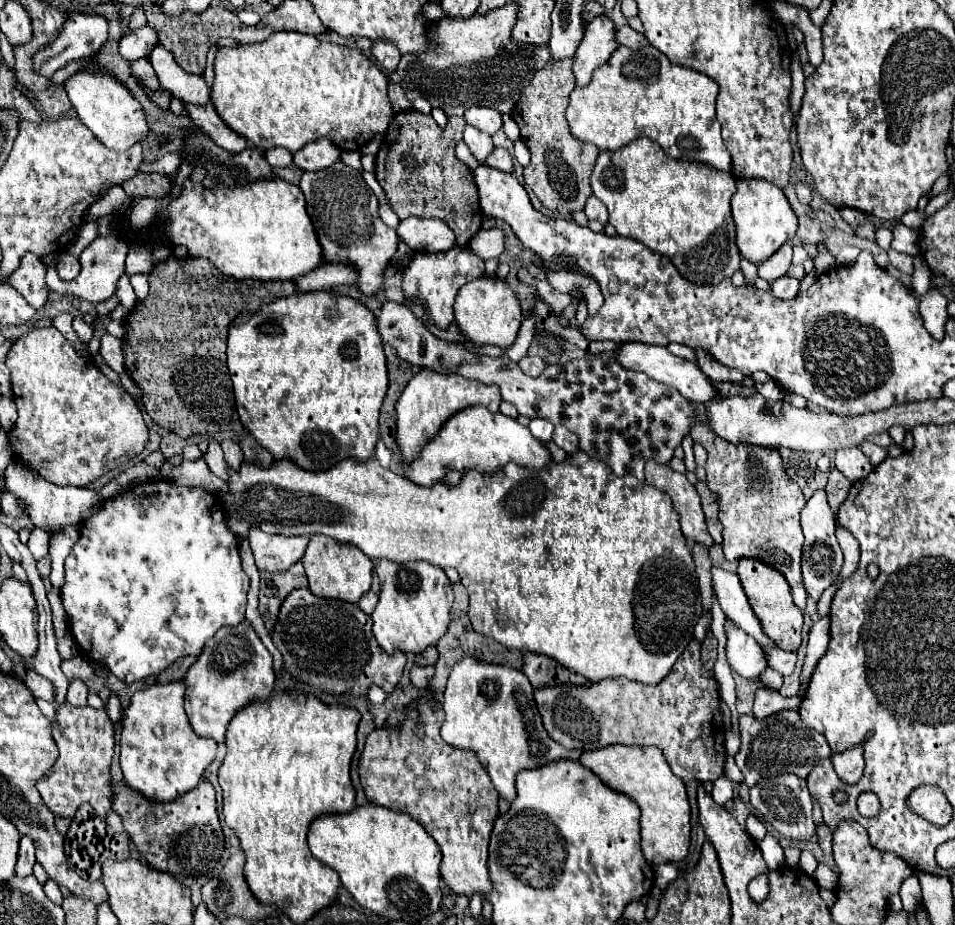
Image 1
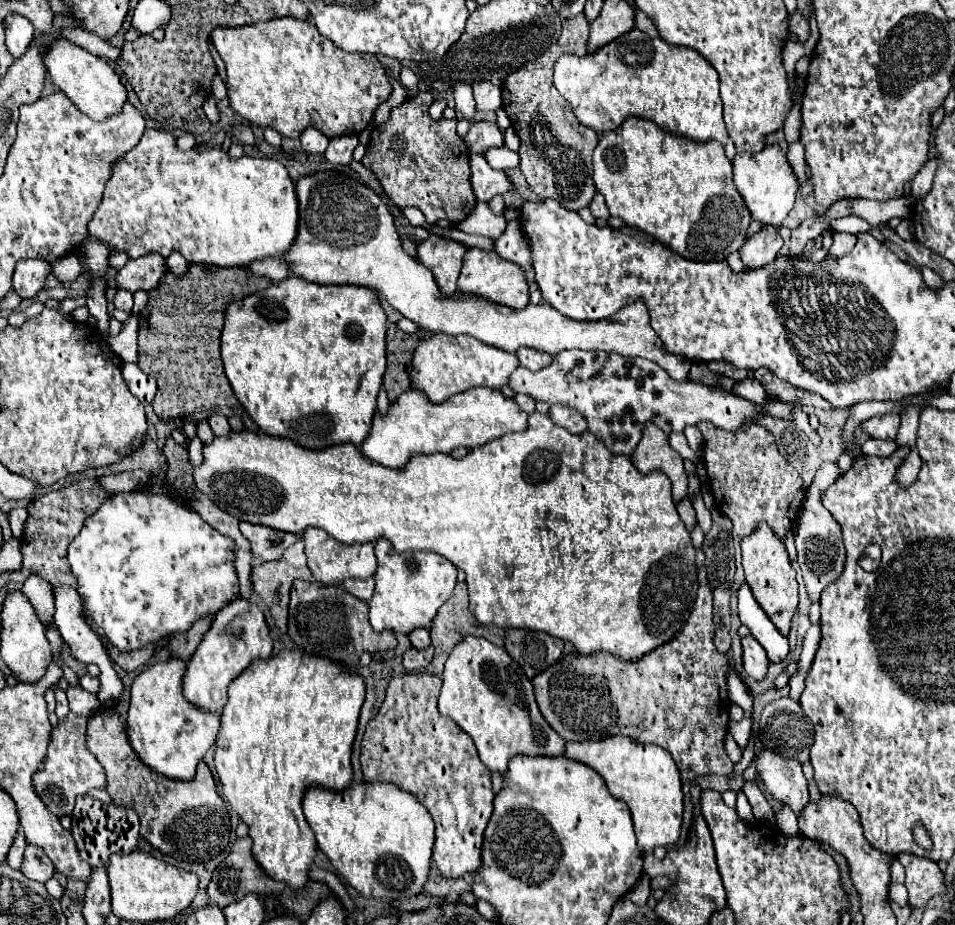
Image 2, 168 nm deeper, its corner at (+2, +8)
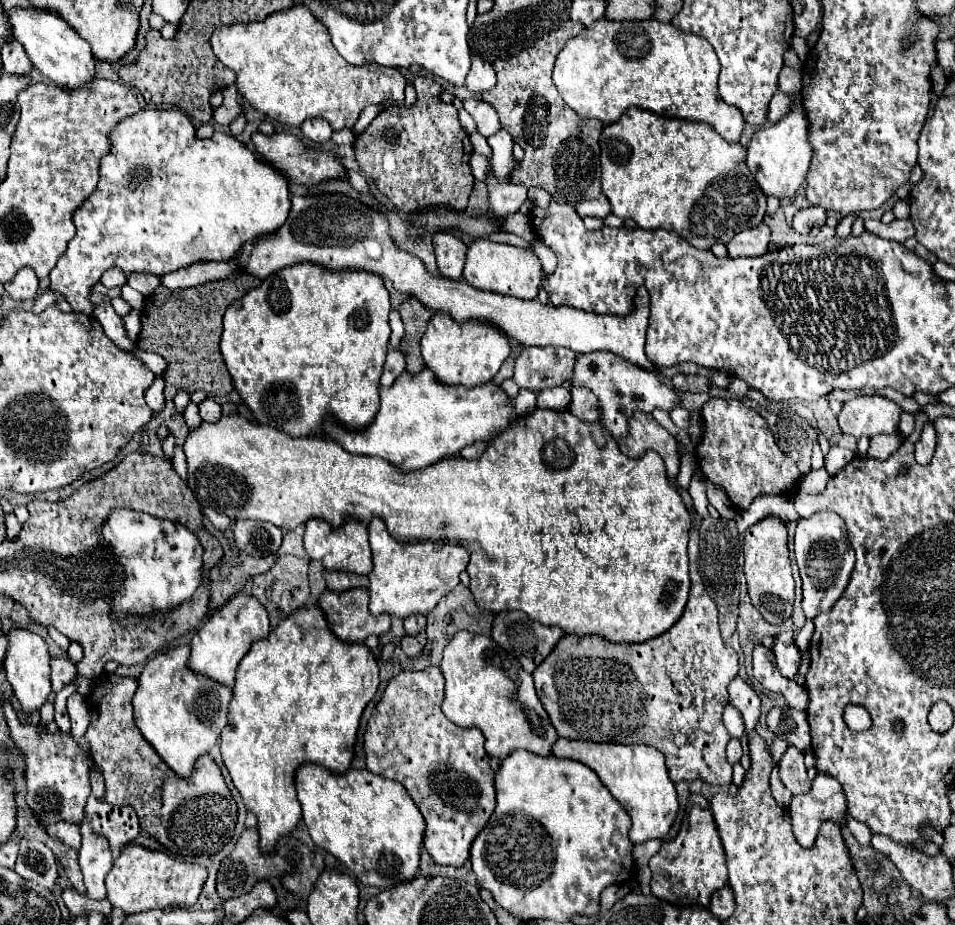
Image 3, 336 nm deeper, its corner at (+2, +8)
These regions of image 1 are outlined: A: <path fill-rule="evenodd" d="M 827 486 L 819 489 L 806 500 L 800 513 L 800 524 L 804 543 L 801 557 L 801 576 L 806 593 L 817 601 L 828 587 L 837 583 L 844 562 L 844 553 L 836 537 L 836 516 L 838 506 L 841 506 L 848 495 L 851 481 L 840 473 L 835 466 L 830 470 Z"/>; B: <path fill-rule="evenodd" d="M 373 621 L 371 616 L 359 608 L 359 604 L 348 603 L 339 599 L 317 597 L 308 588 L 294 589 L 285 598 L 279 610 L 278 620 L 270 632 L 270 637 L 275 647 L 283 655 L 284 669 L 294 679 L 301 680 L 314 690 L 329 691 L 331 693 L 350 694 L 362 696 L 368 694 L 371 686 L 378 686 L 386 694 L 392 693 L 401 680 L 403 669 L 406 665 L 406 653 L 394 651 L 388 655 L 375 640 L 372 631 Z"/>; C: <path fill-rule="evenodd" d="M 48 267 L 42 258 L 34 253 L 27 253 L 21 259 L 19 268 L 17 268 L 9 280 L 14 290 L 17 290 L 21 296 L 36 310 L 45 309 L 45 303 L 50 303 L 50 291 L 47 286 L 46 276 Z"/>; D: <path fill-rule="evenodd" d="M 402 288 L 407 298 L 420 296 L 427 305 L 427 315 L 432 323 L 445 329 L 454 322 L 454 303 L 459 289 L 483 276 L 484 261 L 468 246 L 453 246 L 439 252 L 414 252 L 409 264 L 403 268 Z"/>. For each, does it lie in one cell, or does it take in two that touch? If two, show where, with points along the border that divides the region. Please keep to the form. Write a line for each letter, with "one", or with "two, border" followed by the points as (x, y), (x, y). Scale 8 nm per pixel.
A: two, border (824, 488), (828, 504), (836, 515)
B: one
C: one
D: one

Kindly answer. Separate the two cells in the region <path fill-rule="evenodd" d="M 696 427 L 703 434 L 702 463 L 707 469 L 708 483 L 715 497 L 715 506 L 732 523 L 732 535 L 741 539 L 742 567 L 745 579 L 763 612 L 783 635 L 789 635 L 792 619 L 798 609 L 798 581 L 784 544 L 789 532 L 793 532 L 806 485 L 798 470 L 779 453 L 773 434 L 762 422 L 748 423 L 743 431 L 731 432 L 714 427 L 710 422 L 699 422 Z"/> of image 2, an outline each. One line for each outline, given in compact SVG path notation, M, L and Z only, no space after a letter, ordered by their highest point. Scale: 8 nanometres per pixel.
M761 421L748 423L739 432L719 429L710 422L699 422L696 427L703 434L701 459L715 506L731 520L732 535L743 540L754 534L761 523L766 523L785 544L788 533L795 528L807 487L798 470L779 453L773 434Z
M761 523L754 534L741 540L742 567L745 579L763 612L783 635L789 635L792 619L798 609L798 581L789 554L773 530Z

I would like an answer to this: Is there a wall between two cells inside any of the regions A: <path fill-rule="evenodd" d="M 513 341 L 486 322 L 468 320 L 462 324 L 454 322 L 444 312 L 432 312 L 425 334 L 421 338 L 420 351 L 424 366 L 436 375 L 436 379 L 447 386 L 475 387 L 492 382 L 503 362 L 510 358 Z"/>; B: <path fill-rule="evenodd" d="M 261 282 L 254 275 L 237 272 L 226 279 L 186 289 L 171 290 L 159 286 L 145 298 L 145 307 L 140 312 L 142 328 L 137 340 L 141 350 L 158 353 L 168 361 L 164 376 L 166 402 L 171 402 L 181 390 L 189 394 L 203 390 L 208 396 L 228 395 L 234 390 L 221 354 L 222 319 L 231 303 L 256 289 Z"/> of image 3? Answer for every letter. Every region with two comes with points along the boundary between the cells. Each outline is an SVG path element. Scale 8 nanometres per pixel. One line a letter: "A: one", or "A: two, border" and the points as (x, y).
A: one
B: one

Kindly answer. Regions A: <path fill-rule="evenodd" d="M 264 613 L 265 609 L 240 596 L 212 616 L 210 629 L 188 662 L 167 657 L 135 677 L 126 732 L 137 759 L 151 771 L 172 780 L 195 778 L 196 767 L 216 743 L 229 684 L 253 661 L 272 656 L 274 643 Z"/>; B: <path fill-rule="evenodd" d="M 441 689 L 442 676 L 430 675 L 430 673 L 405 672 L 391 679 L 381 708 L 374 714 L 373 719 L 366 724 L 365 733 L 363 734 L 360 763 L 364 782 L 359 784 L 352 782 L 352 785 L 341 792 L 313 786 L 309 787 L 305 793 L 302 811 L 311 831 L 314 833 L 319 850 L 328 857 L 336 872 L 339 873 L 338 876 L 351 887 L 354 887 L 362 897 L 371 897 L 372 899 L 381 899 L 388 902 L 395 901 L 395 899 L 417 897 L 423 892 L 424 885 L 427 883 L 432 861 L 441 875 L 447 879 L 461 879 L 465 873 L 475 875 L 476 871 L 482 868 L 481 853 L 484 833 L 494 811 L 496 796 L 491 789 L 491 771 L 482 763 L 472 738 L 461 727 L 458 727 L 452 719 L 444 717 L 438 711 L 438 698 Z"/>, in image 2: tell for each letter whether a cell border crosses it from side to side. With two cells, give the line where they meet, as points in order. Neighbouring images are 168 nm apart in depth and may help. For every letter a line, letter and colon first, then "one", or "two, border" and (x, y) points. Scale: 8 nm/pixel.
A: two, border (186, 662), (181, 684), (182, 694), (194, 706), (219, 714)
B: two, border (364, 782), (394, 784), (410, 792), (424, 806), (433, 821), (432, 860)

